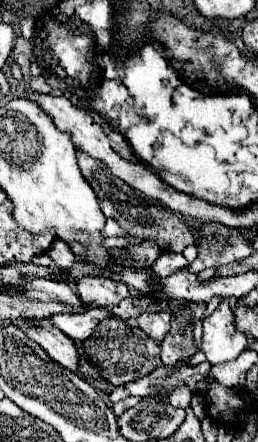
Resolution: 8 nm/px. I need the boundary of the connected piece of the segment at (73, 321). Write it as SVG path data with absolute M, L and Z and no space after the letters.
M95 307L95 309L89 309L85 313L79 313L79 315L53 315L51 317L51 323L63 331L69 339L81 343L85 341L85 337L89 337L95 329L95 325L109 317L111 309L109 307Z

